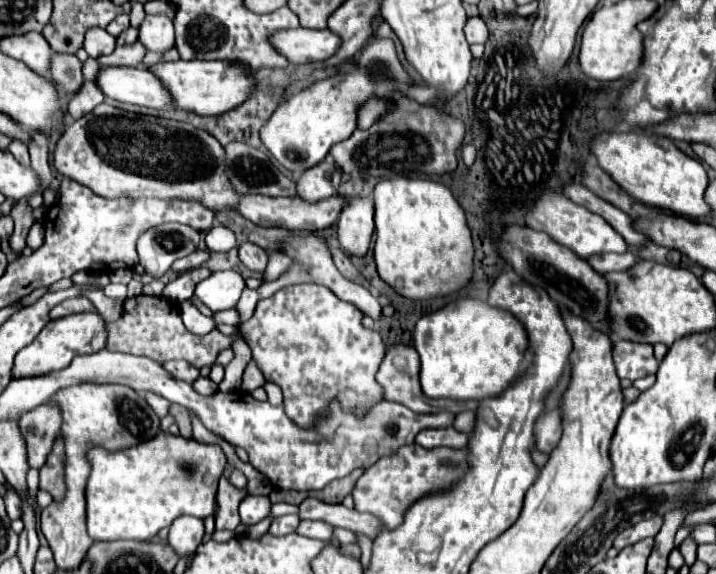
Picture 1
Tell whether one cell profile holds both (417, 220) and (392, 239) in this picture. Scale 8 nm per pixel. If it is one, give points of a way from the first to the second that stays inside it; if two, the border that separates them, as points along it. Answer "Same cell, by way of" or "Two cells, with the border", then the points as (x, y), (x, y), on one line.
Same cell, by way of (403, 228)

